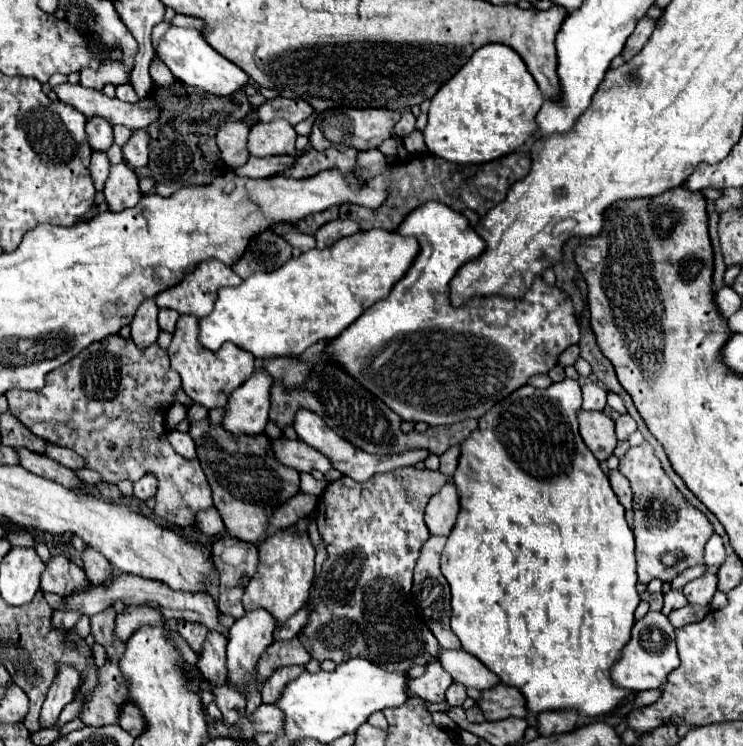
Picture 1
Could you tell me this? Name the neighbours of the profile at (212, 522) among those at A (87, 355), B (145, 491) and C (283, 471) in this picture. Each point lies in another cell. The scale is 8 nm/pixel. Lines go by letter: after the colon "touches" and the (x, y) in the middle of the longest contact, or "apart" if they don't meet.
A: touches (200, 510)
B: apart
C: touches (221, 518)

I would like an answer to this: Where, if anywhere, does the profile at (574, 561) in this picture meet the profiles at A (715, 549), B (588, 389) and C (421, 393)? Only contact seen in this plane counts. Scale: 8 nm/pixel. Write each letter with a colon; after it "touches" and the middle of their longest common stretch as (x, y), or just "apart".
A: apart
B: touches (581, 398)
C: touches (502, 399)

